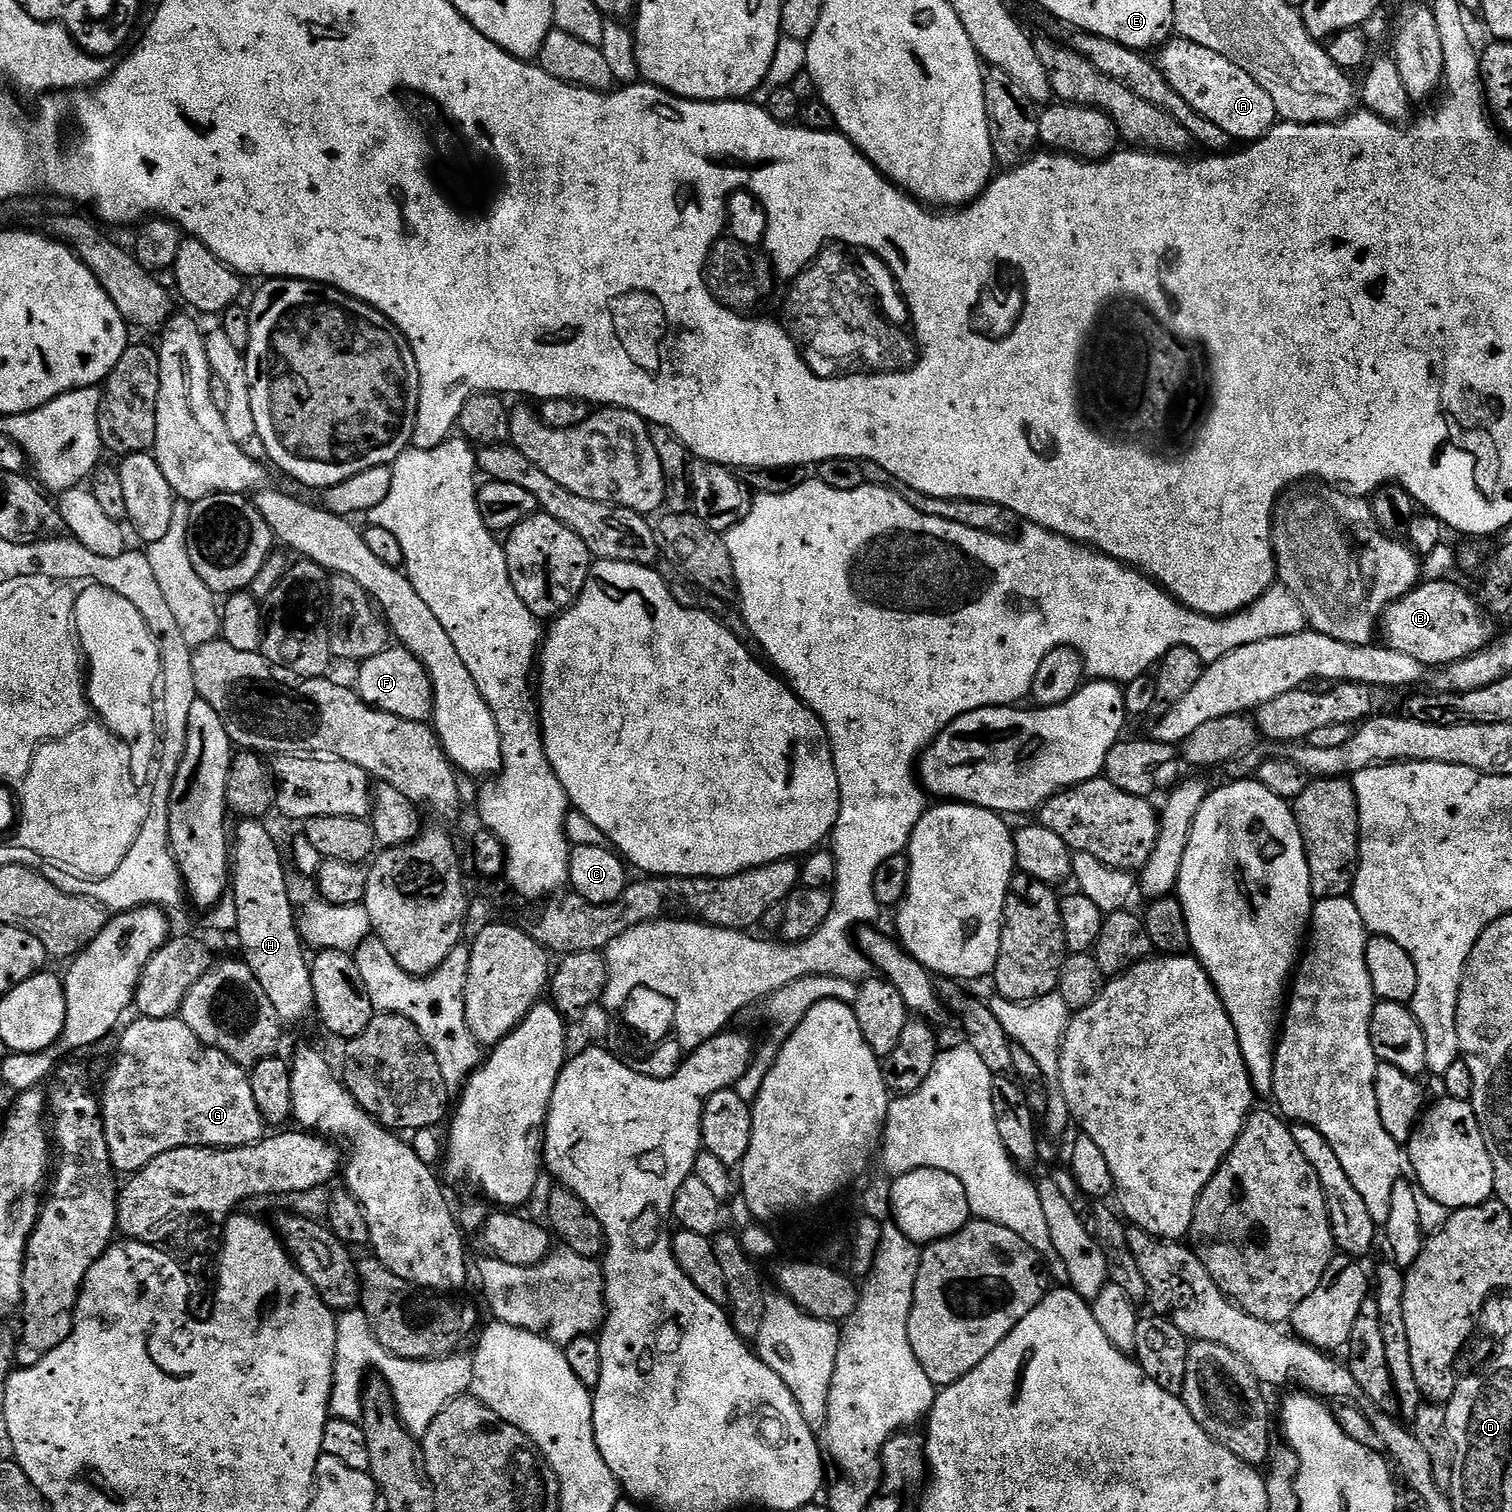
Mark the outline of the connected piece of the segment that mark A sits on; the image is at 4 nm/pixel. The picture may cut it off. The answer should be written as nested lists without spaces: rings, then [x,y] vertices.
[[[1183,38],[1169,39],[1158,55],[1166,82],[1170,82],[1170,86],[1174,86],[1174,90],[1178,90],[1202,118],[1208,118],[1214,126],[1226,130],[1233,141],[1260,140],[1277,123],[1274,98],[1270,98],[1246,70],[1238,70],[1230,58],[1222,58],[1222,54],[1214,54],[1214,50],[1206,50],[1206,46],[1198,46]]]

